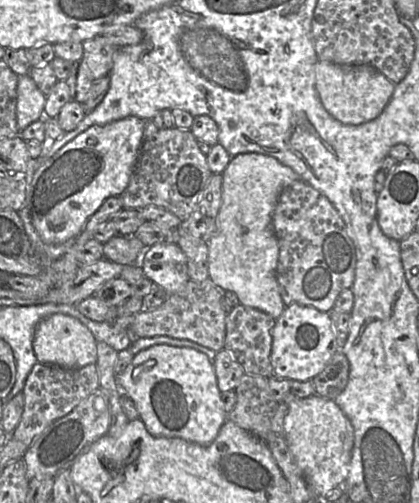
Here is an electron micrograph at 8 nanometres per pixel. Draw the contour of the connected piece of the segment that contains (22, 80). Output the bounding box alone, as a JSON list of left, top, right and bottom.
[17,74,46,135]

